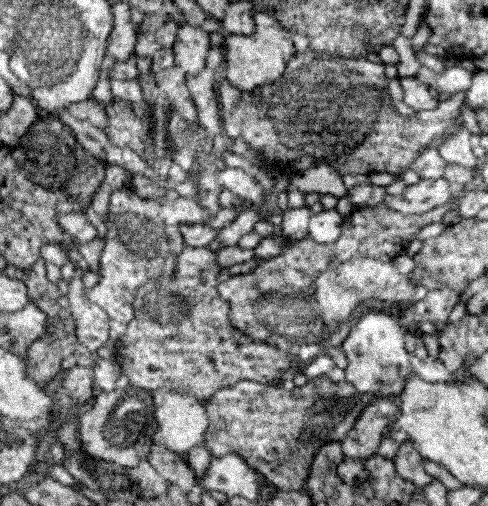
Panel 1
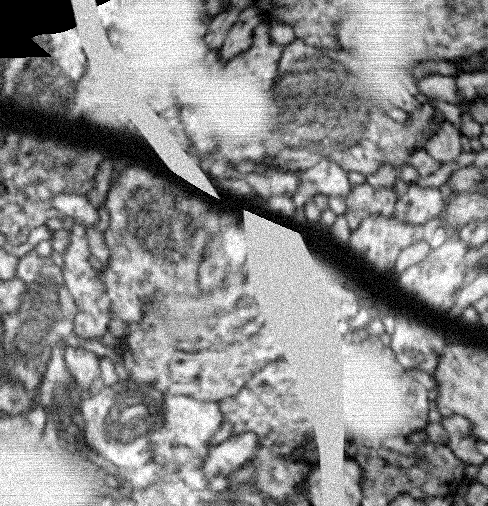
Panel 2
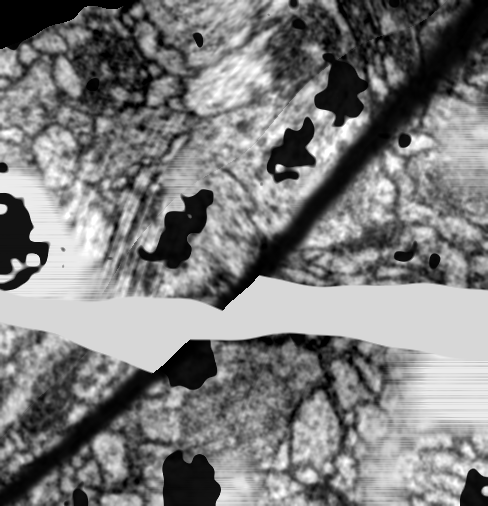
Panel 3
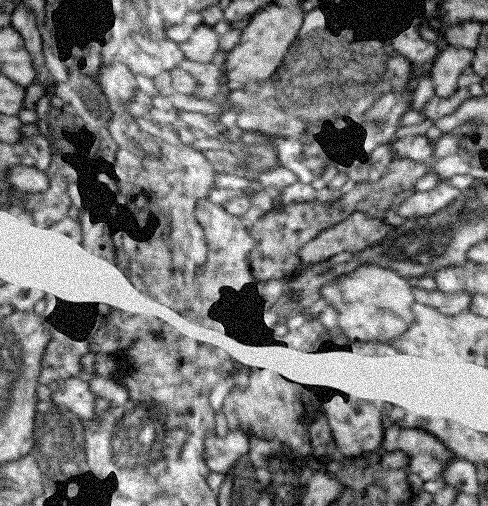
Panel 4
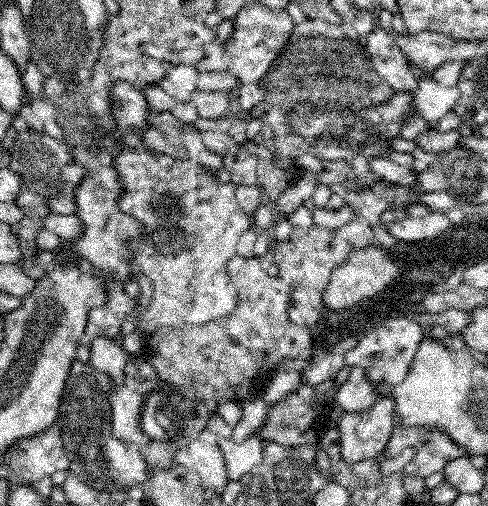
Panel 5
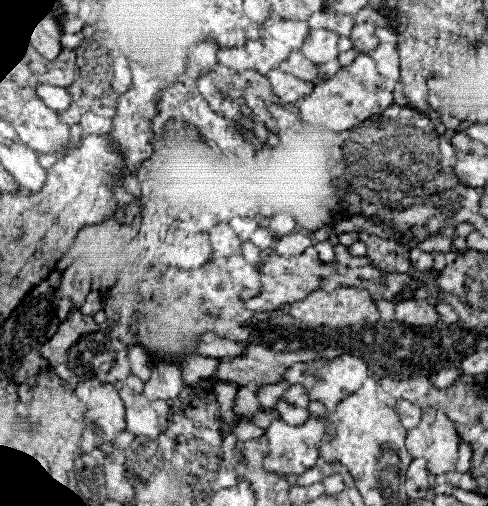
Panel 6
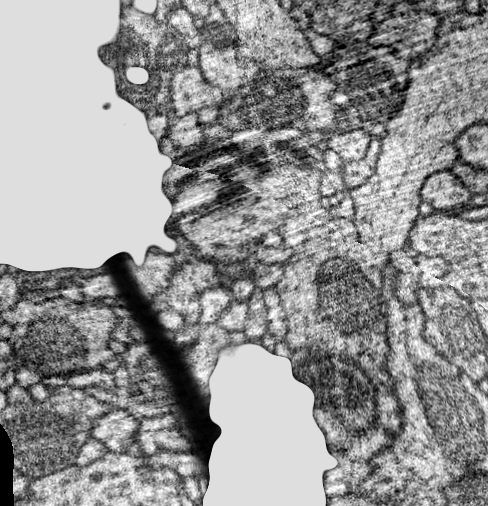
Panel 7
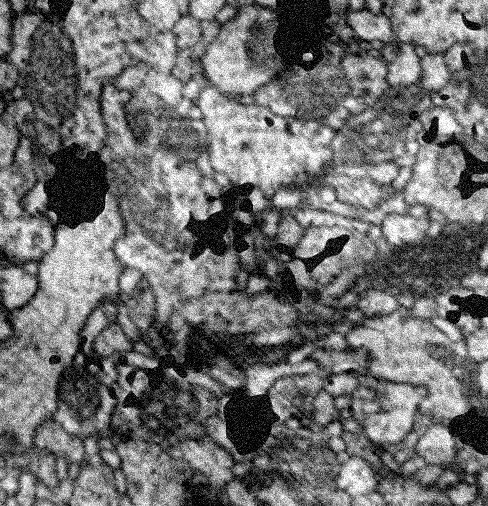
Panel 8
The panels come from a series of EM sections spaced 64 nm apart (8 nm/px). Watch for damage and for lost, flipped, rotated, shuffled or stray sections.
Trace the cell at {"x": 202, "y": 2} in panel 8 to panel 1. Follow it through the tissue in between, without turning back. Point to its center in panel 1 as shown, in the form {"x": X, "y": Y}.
{"x": 191, "y": 45}

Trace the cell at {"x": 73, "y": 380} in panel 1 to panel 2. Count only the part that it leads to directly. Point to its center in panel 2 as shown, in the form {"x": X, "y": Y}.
{"x": 85, "y": 367}

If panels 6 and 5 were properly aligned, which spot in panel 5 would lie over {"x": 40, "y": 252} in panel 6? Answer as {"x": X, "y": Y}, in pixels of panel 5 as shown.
{"x": 60, "y": 337}

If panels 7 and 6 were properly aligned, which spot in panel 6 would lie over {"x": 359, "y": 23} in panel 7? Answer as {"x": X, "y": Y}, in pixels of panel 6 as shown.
{"x": 0, "y": 372}

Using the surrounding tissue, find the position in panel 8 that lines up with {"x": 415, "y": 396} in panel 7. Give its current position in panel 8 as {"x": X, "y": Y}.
{"x": 84, "y": 100}

